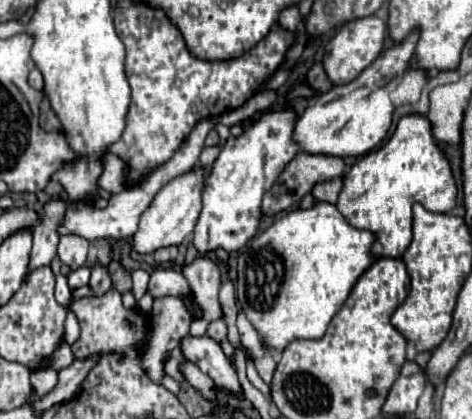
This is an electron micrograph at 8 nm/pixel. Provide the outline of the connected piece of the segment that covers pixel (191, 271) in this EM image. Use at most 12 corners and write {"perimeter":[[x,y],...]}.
{"perimeter":[[208,257],[182,269],[202,309],[190,335],[200,337],[206,325],[222,317],[218,303],[220,265]]}

